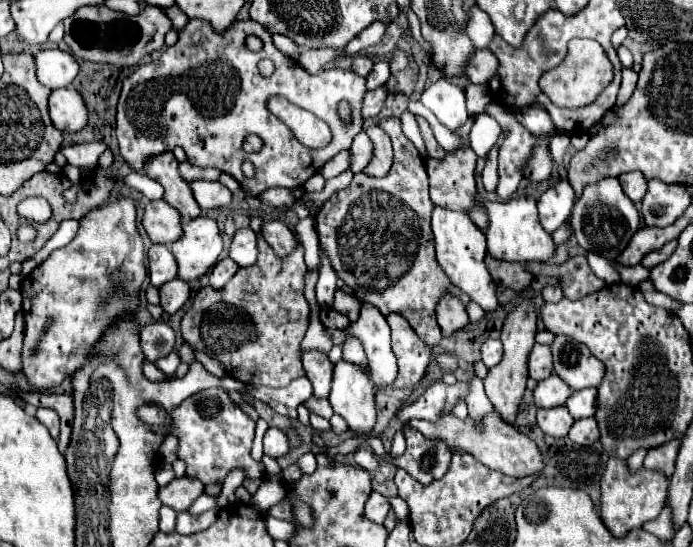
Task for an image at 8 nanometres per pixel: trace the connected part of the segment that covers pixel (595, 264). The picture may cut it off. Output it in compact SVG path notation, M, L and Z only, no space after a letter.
M588 254L588 264L592 268L592 272L602 278L606 284L614 284L614 282L620 282L620 274L616 272L614 264L606 258L600 258L598 254Z

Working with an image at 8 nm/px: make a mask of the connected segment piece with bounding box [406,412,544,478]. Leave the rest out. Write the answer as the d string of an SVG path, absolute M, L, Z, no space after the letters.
M496 412L486 414L480 422L472 420L470 416L466 420L456 418L454 414L442 414L436 422L428 422L428 420L412 420L406 426L416 428L418 432L422 432L428 438L436 438L442 440L448 450L452 452L468 452L472 454L478 462L482 462L484 466L498 470L506 476L516 476L516 478L524 478L524 476L532 476L536 472L542 470L544 460L542 454L538 450L538 446L522 432L518 432L514 426L500 422L500 416Z

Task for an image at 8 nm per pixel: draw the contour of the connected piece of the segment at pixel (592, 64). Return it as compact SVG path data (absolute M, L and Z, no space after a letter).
M572 40L568 44L566 60L560 66L548 70L540 78L540 88L544 90L544 94L552 102L556 102L556 106L576 108L576 106L593 103L596 96L609 85L612 79L613 65L598 42L594 42L594 40Z

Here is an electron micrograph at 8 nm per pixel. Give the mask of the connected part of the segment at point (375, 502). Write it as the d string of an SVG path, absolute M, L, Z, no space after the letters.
M372 492L370 498L368 498L368 502L366 502L366 512L364 512L364 516L366 516L368 520L376 522L376 524L382 524L384 518L386 518L386 514L388 514L388 510L390 510L388 498L382 496L382 494L378 494L378 492Z

